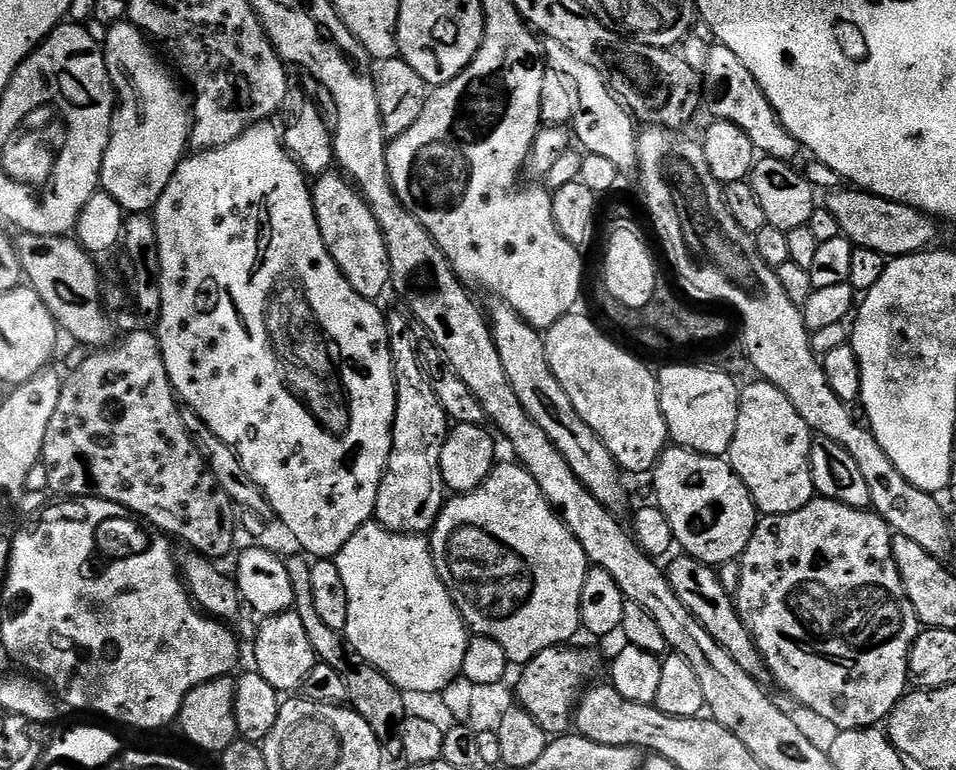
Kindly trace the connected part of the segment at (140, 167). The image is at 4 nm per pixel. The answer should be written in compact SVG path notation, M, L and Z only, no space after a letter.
M121 22L111 25L107 32L108 37L103 37L102 40L104 61L112 79L112 87L116 89L118 103L116 115L112 117L112 133L102 158L100 188L108 192L110 198L114 198L114 202L124 208L125 213L151 213L158 198L162 198L162 190L166 190L174 170L189 151L190 104L187 99L184 101L179 86L172 81L171 74L160 65L161 57L152 53L153 45L149 37L139 28L130 22Z

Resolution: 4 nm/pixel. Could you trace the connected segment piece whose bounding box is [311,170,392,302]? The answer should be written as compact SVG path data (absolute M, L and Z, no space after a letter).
M329 170L315 177L312 189L312 205L318 218L318 230L322 230L322 242L330 250L330 258L342 270L346 282L362 294L362 298L379 301L380 295L389 291L392 283L390 254L386 250L386 238L374 218L372 208L360 195L360 189L347 176Z

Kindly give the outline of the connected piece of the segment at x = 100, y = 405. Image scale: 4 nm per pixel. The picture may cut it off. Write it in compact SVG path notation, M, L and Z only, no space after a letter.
M155 331L132 332L129 336L117 339L115 342L99 349L89 351L88 357L66 376L62 386L62 394L58 398L58 406L54 409L54 414L50 418L50 426L46 426L46 442L40 455L40 460L46 470L48 487L55 495L60 498L79 498L82 496L97 496L99 500L109 500L118 506L128 508L136 513L141 520L146 520L153 524L155 528L167 534L169 537L181 540L184 544L189 544L193 553L207 556L213 562L220 562L220 559L232 548L232 543L238 537L238 520L234 515L234 503L218 484L214 474L208 468L208 463L197 447L197 442L193 435L188 433L183 426L181 405L178 403L176 391L172 388L170 378L166 374L166 364L162 358L160 340L156 337Z

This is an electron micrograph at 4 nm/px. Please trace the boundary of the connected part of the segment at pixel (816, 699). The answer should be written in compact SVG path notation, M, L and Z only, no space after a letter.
M813 498L806 506L802 506L802 510L794 510L794 514L786 514L785 516L764 516L763 518L757 519L754 534L750 538L746 550L740 555L738 561L740 566L740 581L738 582L738 590L734 597L736 609L742 618L742 622L746 626L746 630L750 630L750 634L754 638L754 642L758 646L762 658L766 662L769 677L774 681L774 684L776 680L777 686L780 687L786 695L793 696L802 707L809 708L814 715L821 716L821 718L828 724L833 724L833 729L836 730L847 730L850 728L876 728L877 726L883 725L888 717L891 716L892 711L896 709L896 703L905 696L910 688L910 681L908 678L908 655L912 649L912 643L922 631L922 625L918 618L918 614L914 610L914 606L910 602L910 598L906 594L906 590L902 586L902 578L898 574L898 566L894 566L894 554L892 553L893 535L894 533L892 529L888 527L888 523L885 522L878 513L871 511L868 508L851 508L842 502L834 502L833 500L825 500L823 498Z

